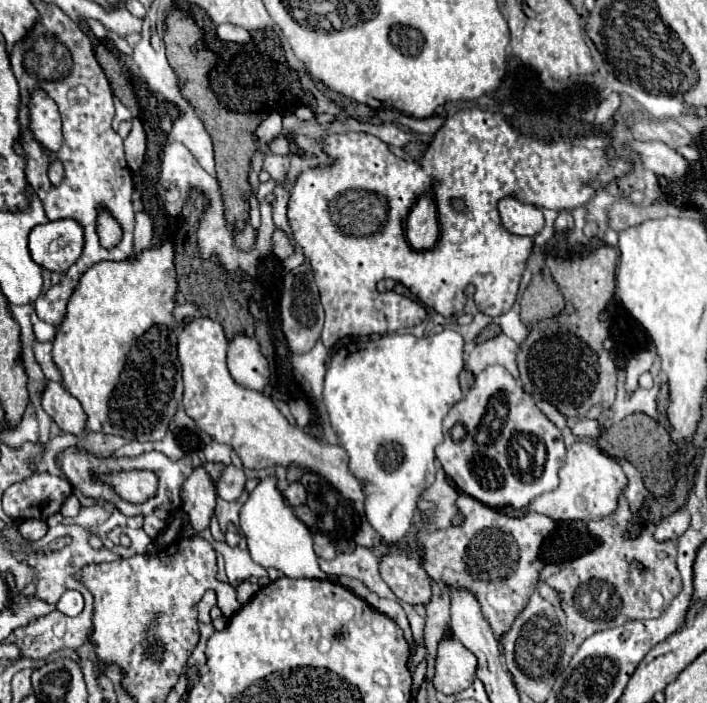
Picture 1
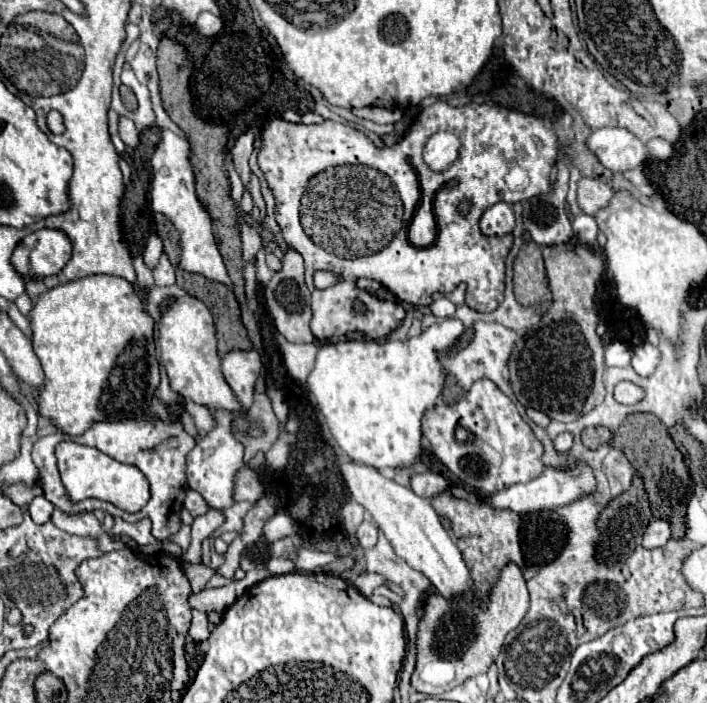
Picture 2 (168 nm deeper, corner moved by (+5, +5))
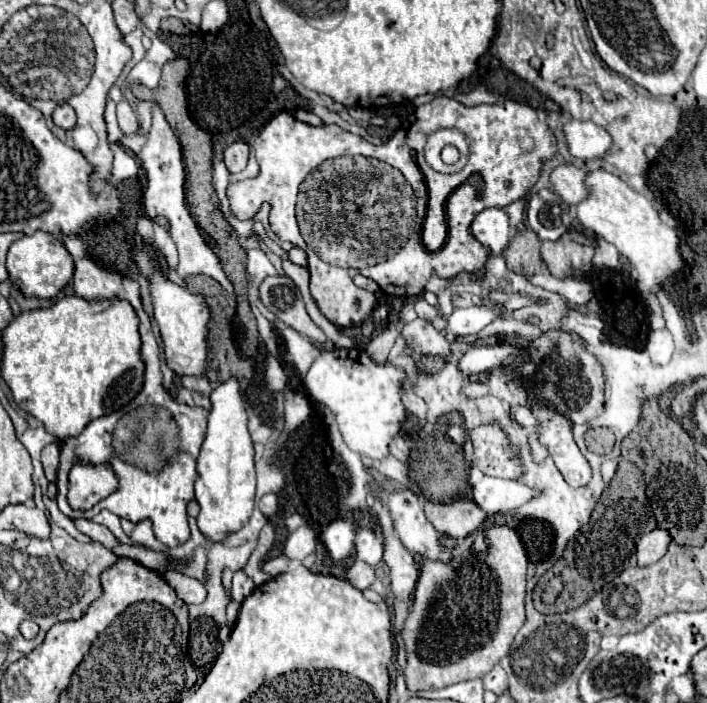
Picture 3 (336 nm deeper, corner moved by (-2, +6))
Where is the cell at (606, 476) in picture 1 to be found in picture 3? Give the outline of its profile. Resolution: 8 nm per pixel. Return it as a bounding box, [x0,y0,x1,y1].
[473,477,535,515]

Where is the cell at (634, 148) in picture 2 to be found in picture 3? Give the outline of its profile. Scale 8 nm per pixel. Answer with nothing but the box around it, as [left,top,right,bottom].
[563,119,611,159]

